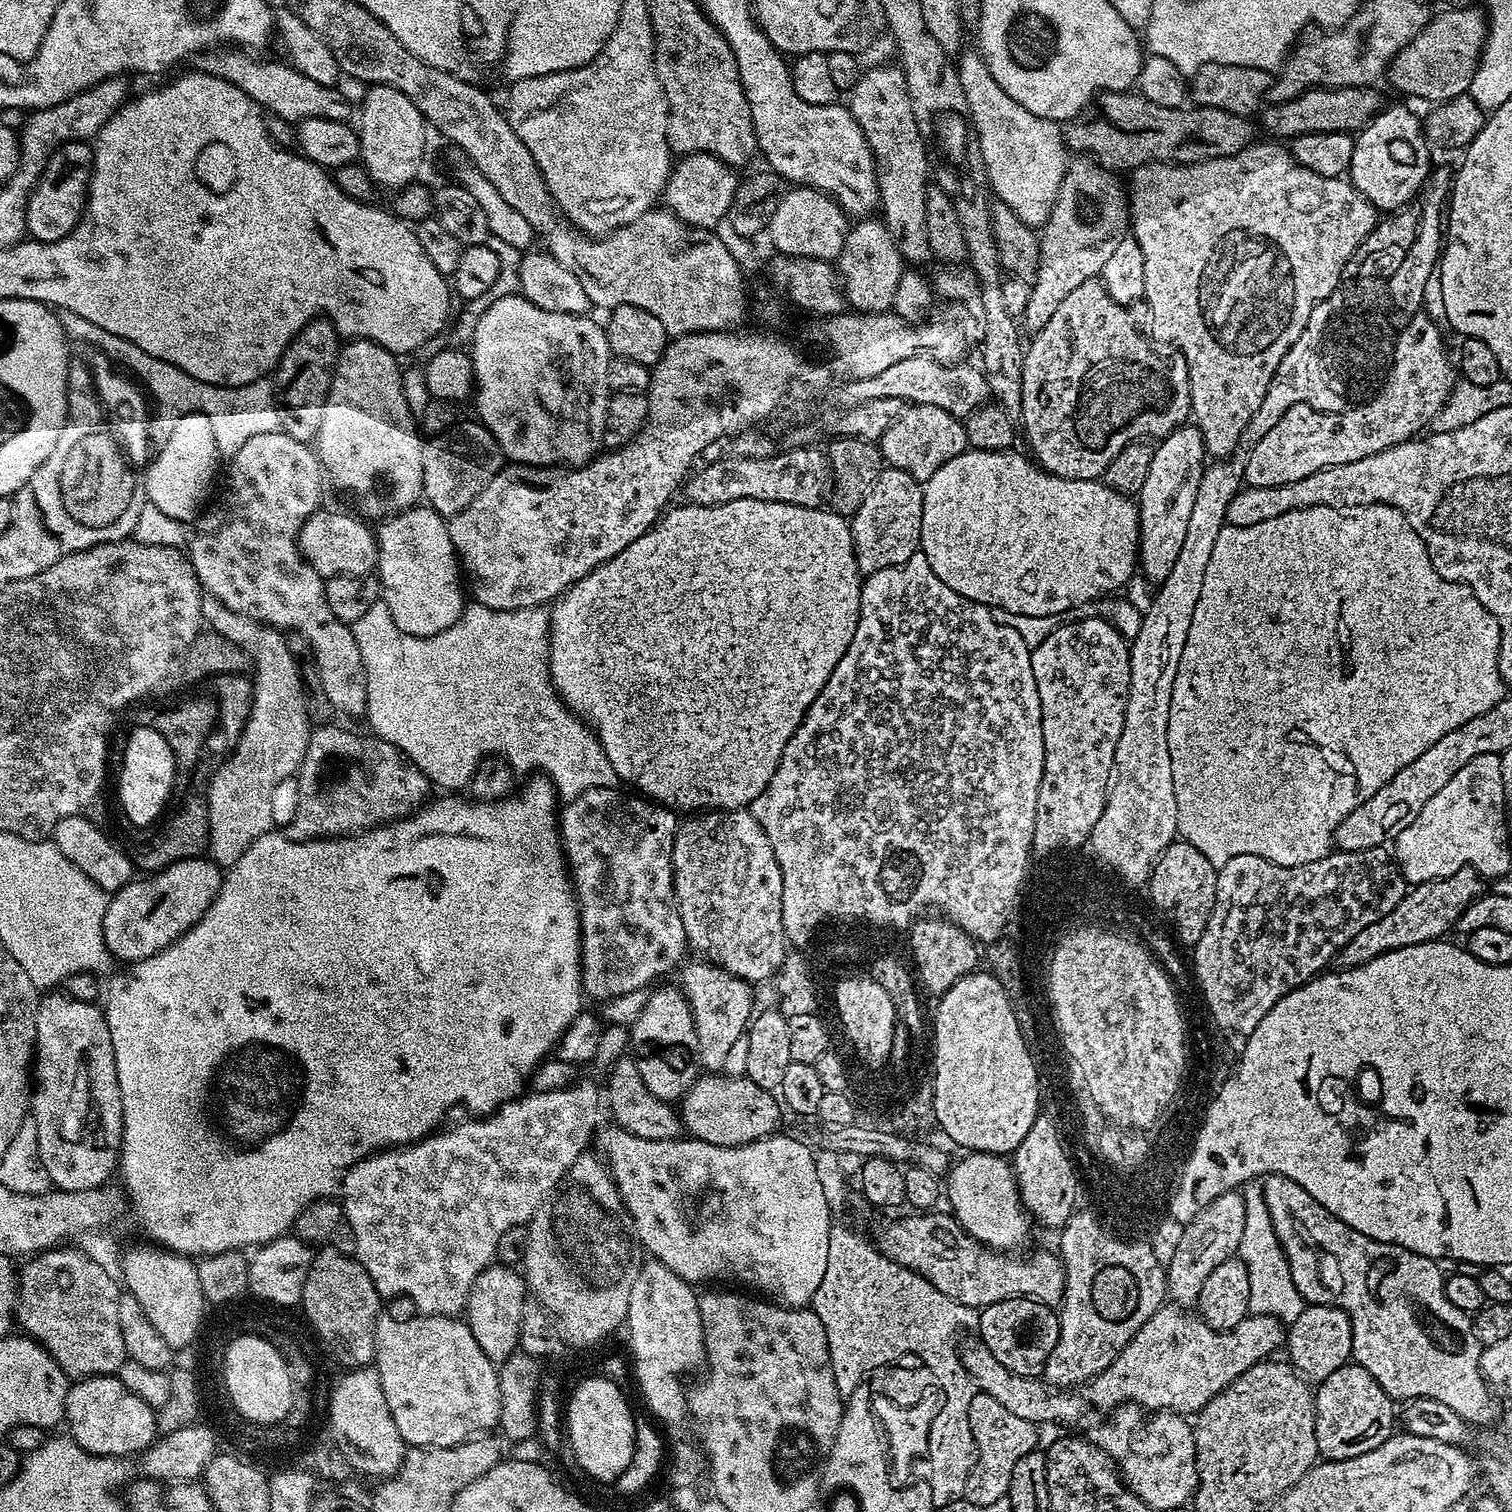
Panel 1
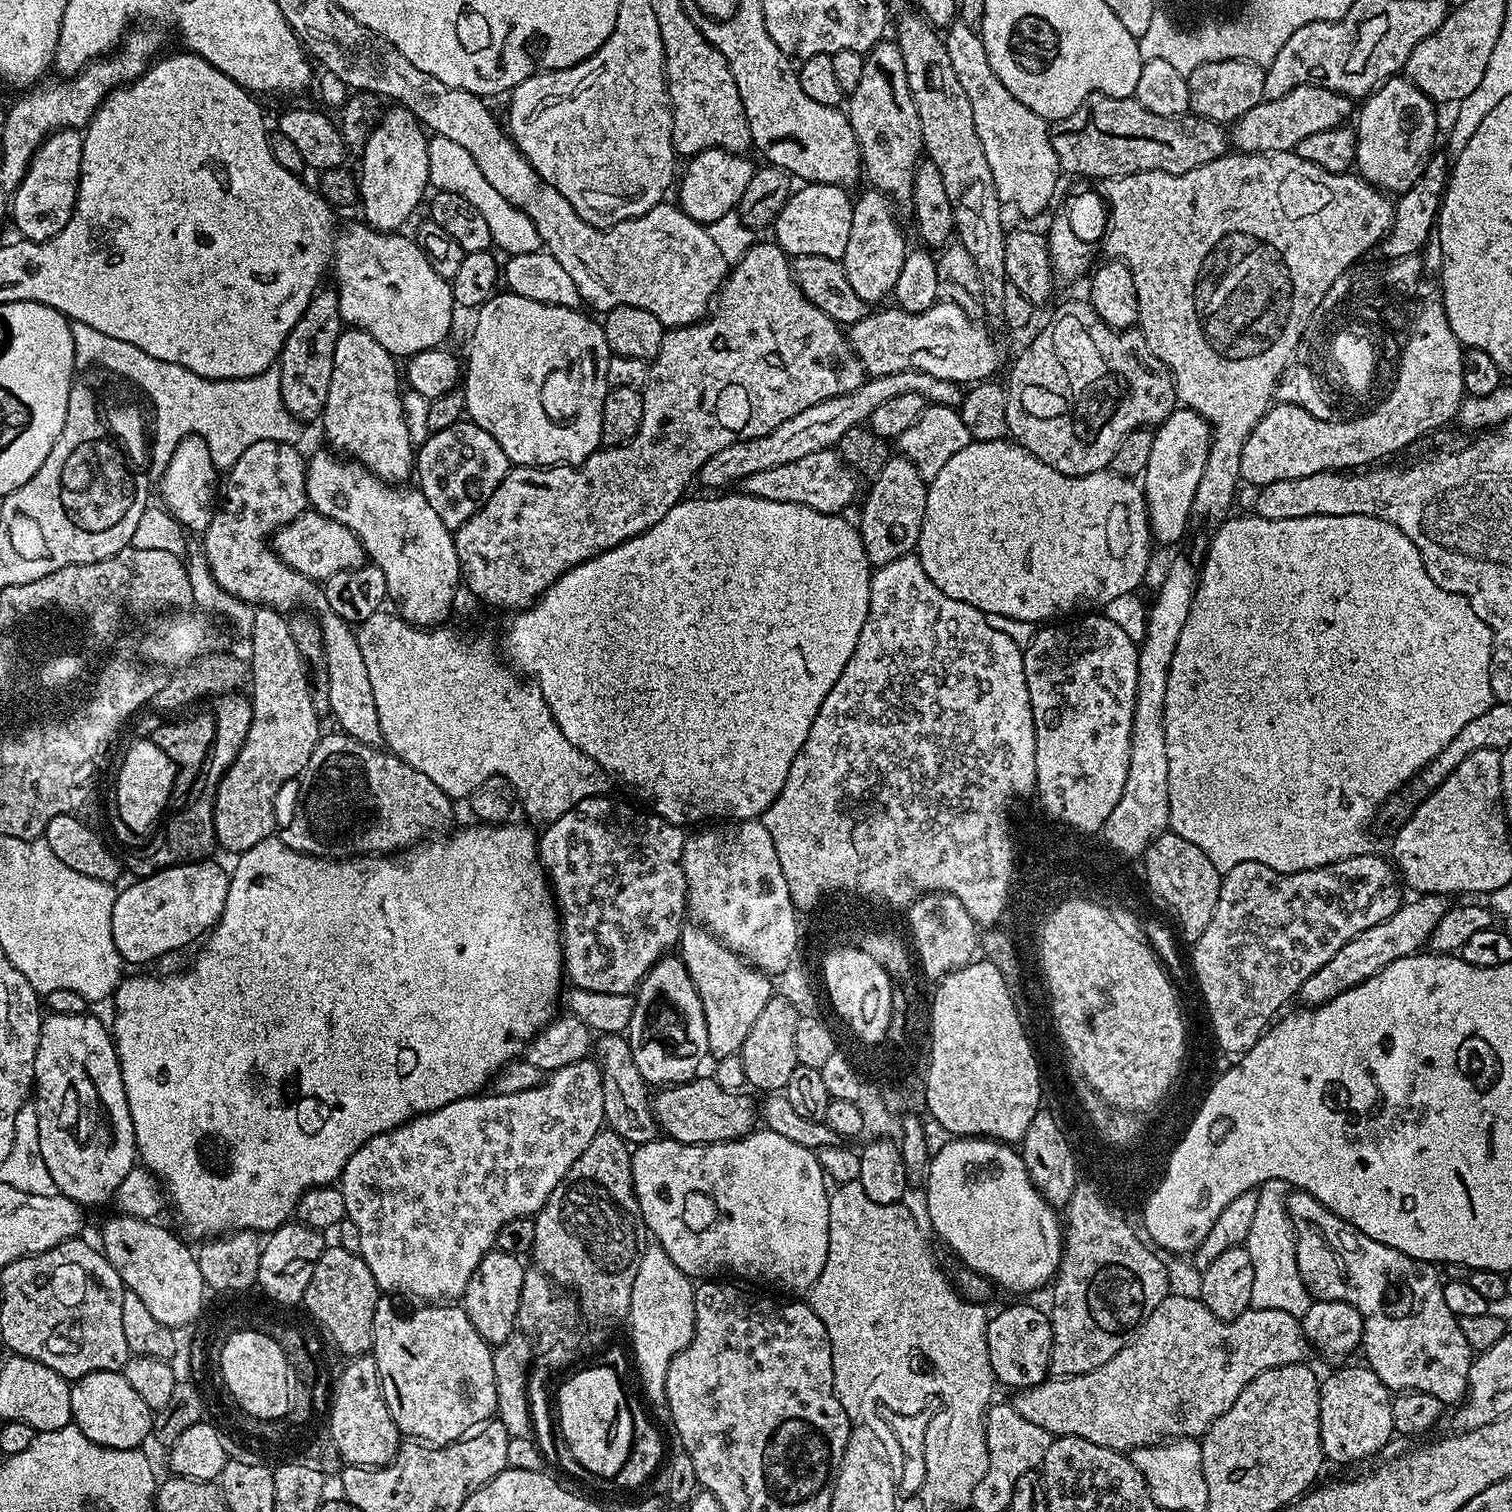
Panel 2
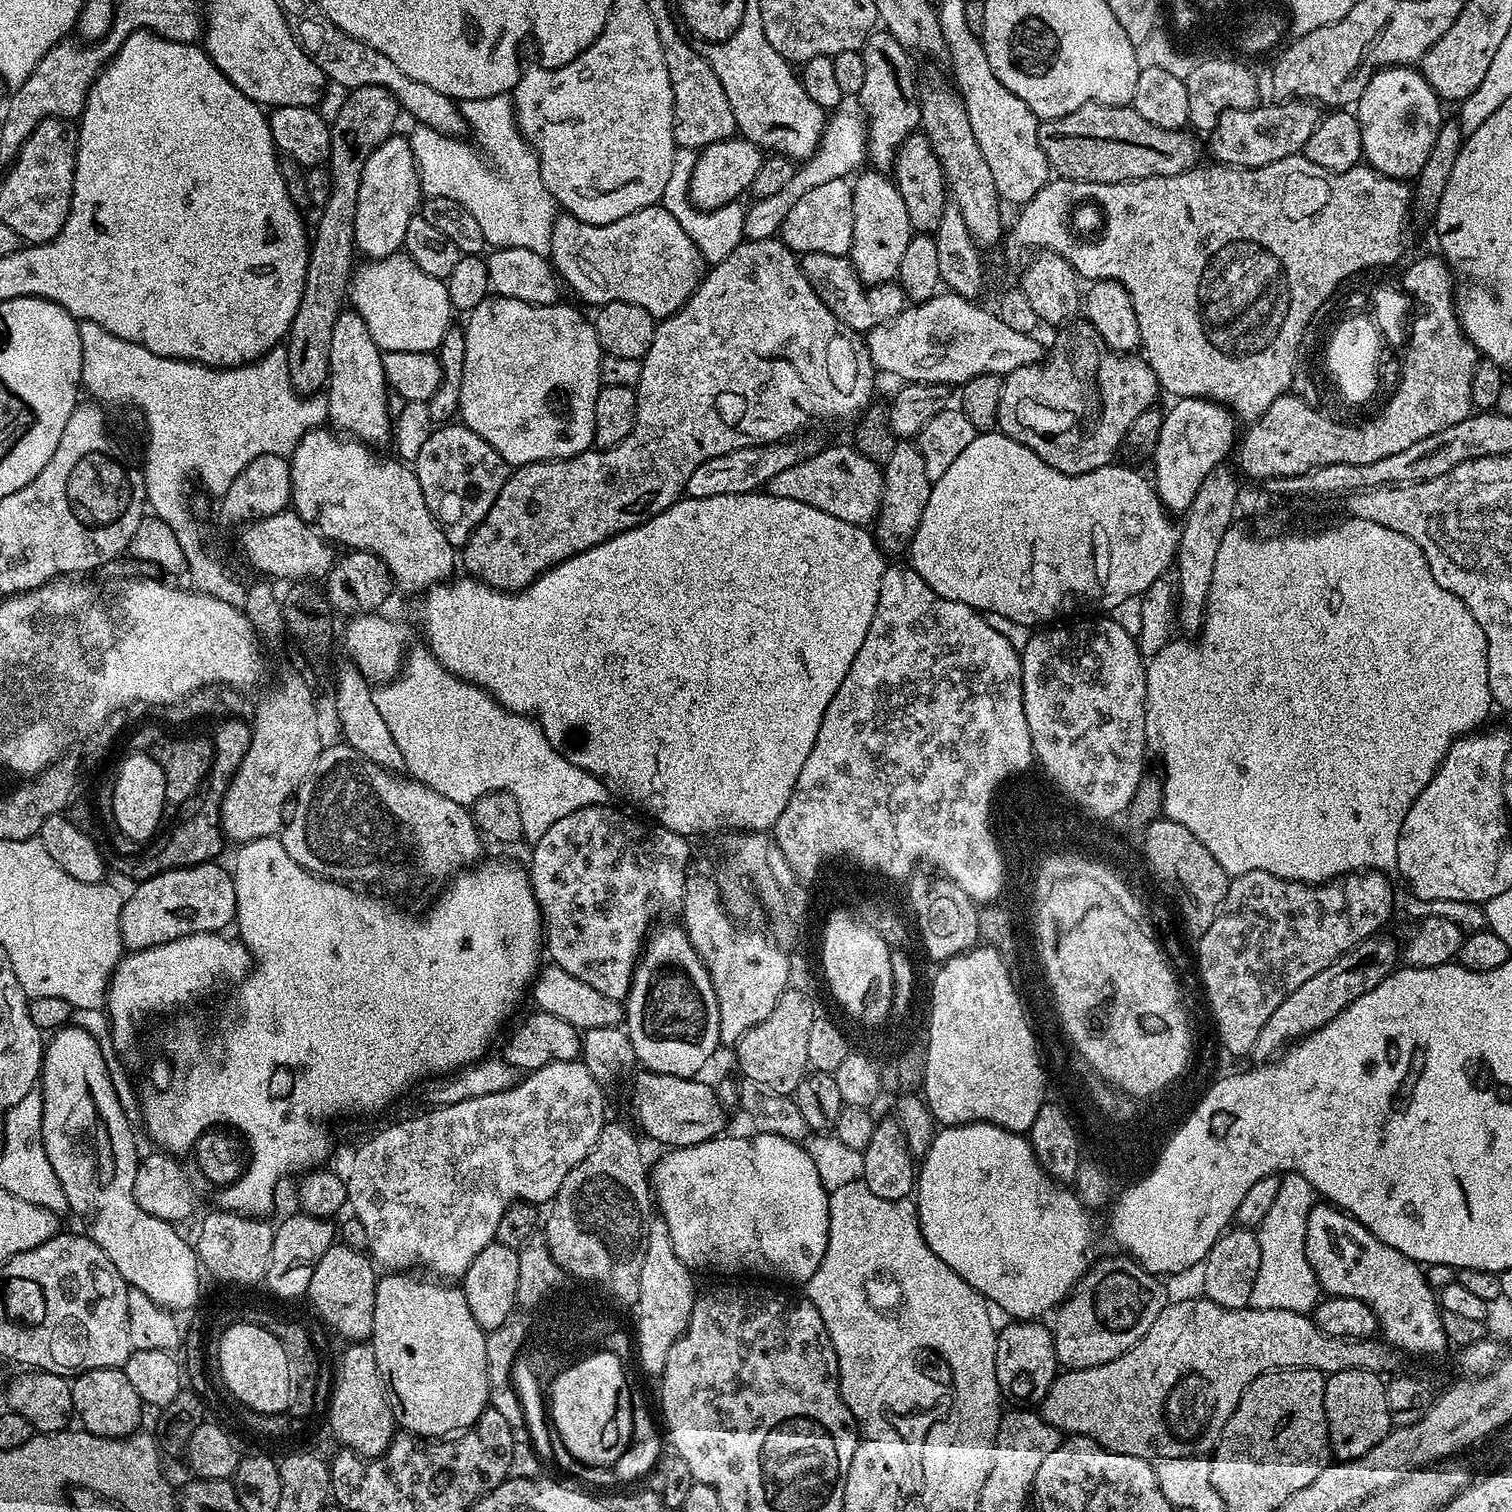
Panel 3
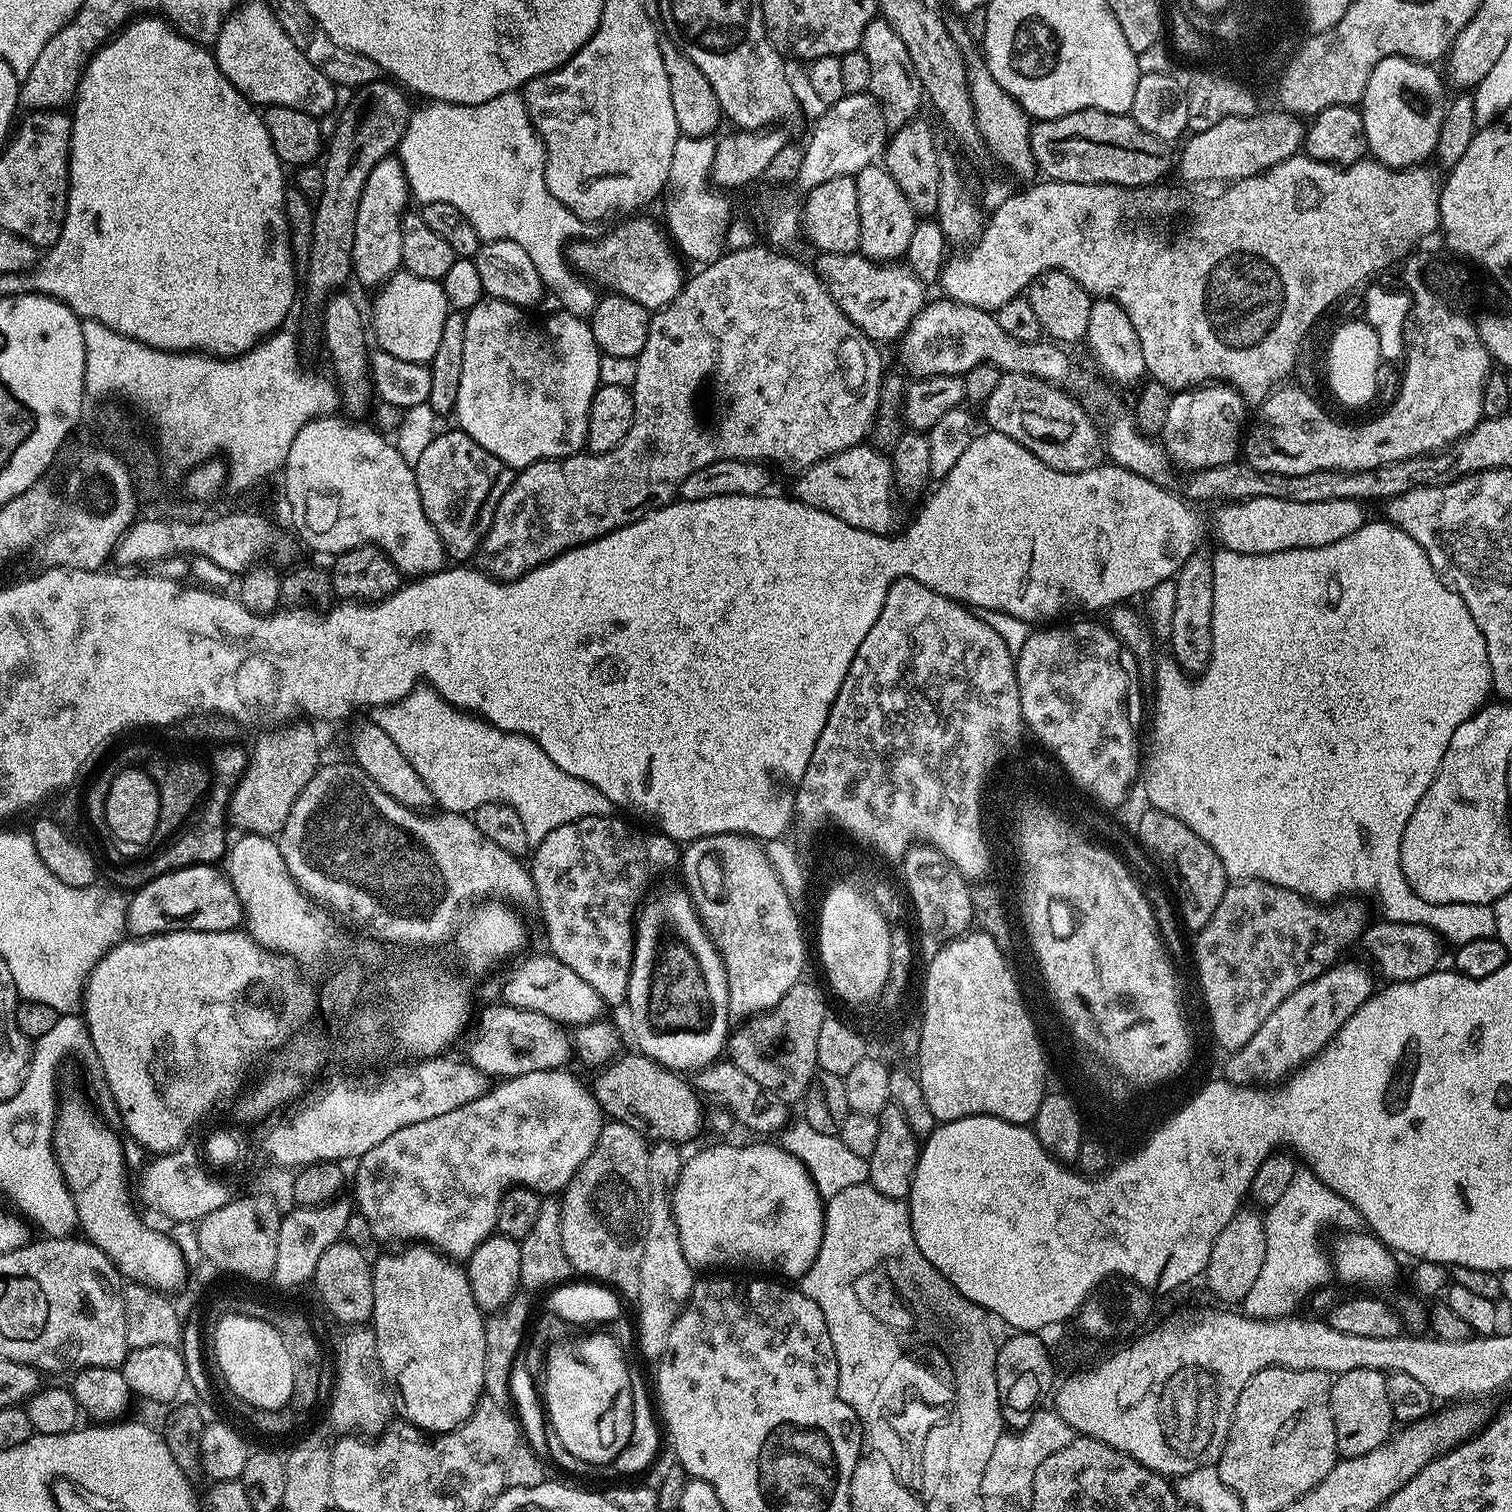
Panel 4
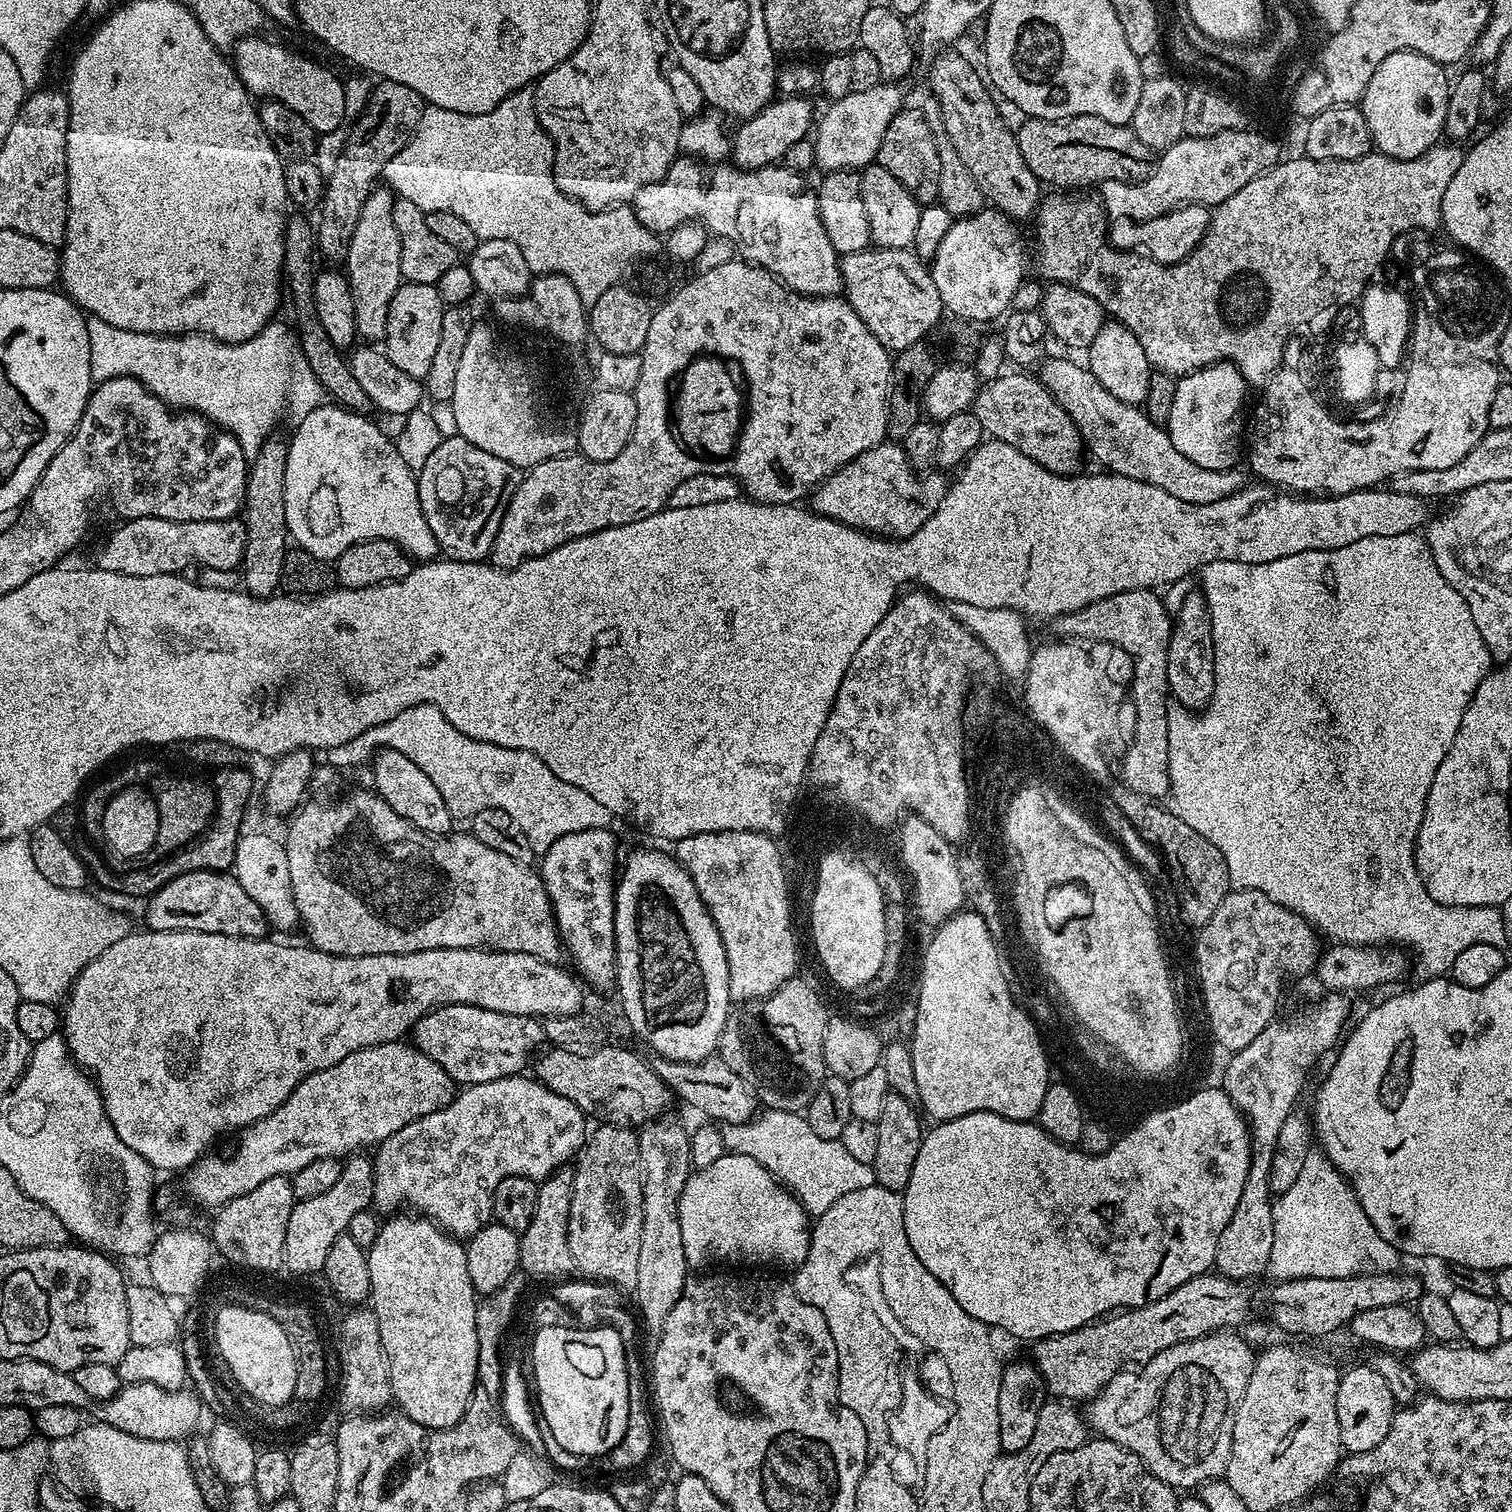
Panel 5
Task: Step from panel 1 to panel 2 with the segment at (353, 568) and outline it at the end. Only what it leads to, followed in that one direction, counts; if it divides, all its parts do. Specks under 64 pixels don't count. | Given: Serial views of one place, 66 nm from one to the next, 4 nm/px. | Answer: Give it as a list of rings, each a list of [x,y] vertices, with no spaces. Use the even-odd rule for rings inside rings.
[[[305,510],[301,516],[277,530],[276,535],[271,537],[270,544],[282,562],[286,562],[286,566],[317,582],[328,580],[330,574],[338,570],[359,568],[366,560],[364,548],[352,531],[311,510]]]

